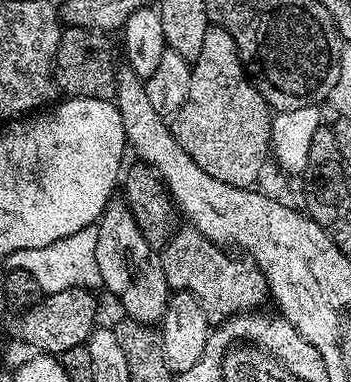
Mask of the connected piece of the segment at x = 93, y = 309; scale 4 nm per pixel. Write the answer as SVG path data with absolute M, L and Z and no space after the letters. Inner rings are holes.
M87 287L63 289L59 293L48 293L34 307L26 307L17 319L17 335L25 343L37 347L38 352L60 357L67 349L75 349L89 341L97 319L97 299Z

